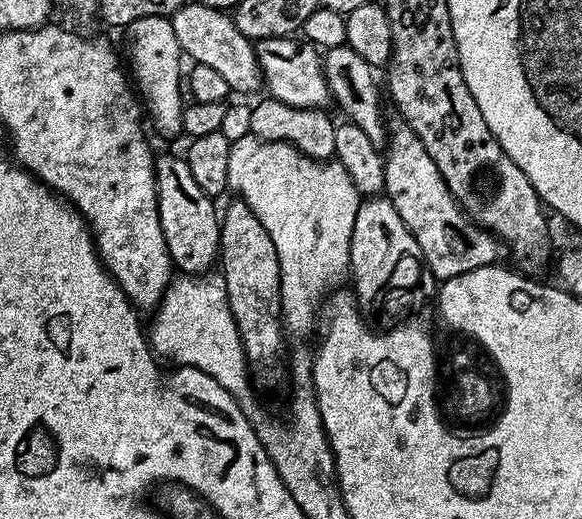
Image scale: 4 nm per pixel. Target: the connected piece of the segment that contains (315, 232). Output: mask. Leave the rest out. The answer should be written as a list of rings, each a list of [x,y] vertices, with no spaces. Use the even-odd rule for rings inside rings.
[[[243,133],[230,144],[226,186],[231,192],[235,191],[233,194],[237,198],[246,202],[256,217],[260,217],[260,225],[268,229],[268,237],[272,237],[272,245],[276,245],[276,257],[280,261],[280,297],[285,330],[291,336],[308,334],[318,319],[318,306],[327,302],[328,296],[335,290],[334,283],[340,282],[342,274],[345,276],[348,271],[348,180],[344,165],[336,161],[313,159],[287,143],[273,143]]]

